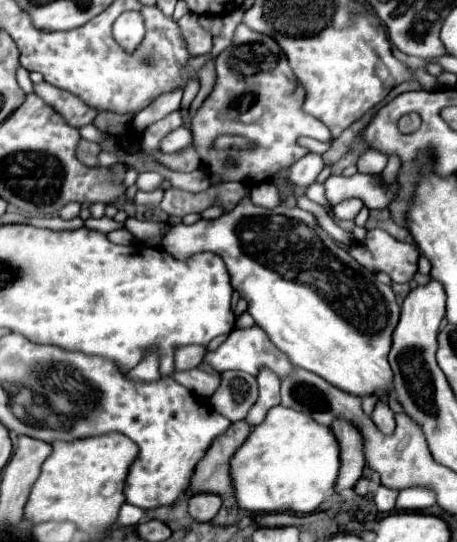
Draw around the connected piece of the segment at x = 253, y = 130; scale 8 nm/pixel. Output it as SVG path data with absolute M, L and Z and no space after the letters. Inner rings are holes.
M239 25L231 47L227 47L219 57L215 57L215 67L215 87L203 101L203 105L197 109L191 125L201 163L211 175L221 175L221 181L263 183L267 179L273 179L273 175L281 169L293 165L297 159L307 155L307 151L297 145L297 139L301 135L313 137L317 141L327 141L331 137L327 125L303 113L301 103L305 91L295 79L287 57L271 37ZM221 135L245 137L251 147L223 151L215 149L215 139ZM227 157L233 157L237 161L235 169L223 167L223 161Z

